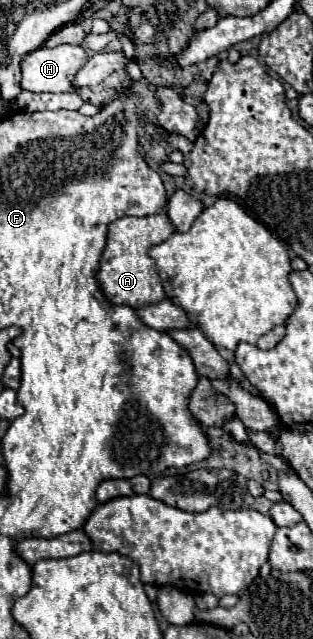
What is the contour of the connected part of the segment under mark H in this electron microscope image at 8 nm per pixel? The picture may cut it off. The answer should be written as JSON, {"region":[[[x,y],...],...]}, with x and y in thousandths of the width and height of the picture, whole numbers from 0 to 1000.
{"region":[[[134,72],[70,91],[64,135],[96,144],[230,144],[230,122],[268,103],[275,91],[262,72]]]}

